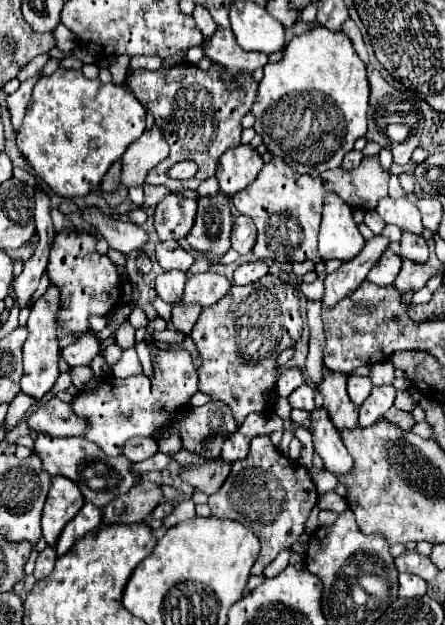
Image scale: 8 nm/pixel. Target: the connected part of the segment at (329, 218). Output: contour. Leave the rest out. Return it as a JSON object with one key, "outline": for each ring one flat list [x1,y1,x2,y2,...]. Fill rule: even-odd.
{"outline":[[327,194,323,202,323,222,319,232,319,254,323,260,353,260,365,246,365,238,357,230,353,210,335,194]]}

